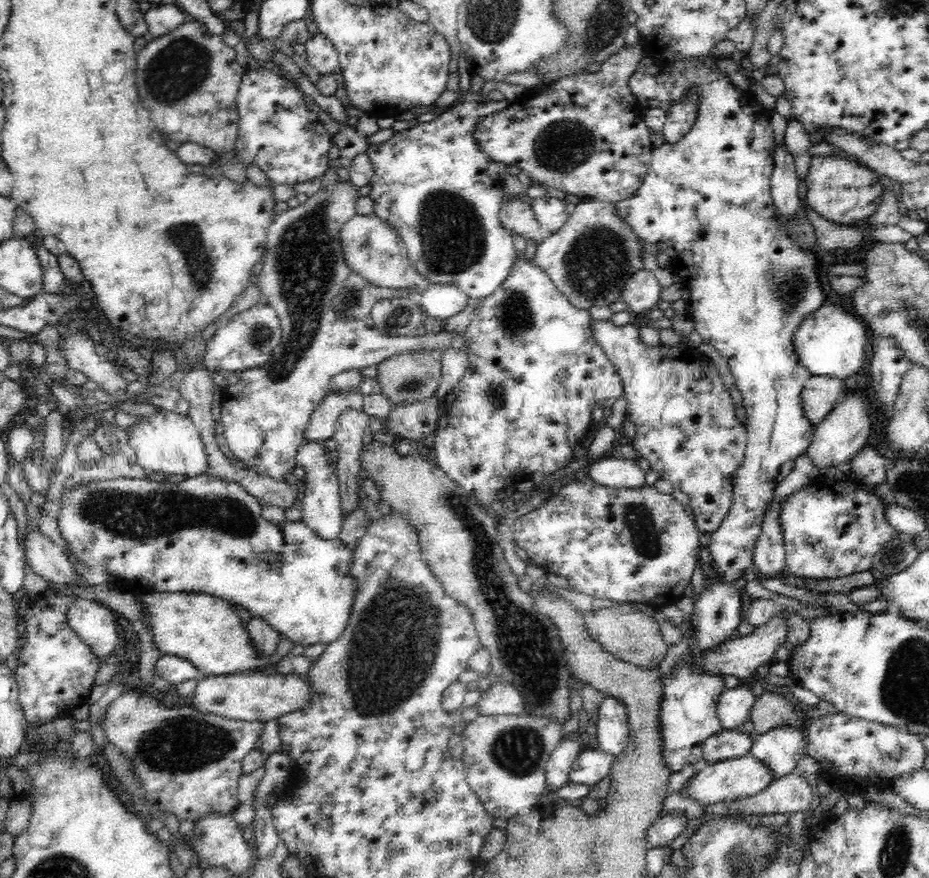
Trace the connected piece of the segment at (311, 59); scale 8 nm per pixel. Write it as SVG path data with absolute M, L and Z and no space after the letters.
M318 32L309 35L305 47L304 58L307 65L312 65L314 70L324 76L339 72L340 65L336 47L327 40L324 34Z

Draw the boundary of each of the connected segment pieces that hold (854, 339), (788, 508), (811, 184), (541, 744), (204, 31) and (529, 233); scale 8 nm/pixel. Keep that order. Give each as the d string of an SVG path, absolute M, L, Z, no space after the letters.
M840 304L824 305L801 320L793 332L793 351L797 361L811 376L831 376L839 379L864 370L868 356L868 327L856 315L848 314Z
M821 472L819 476L802 490L794 492L784 500L780 506L780 525L784 537L786 551L785 564L793 577L802 579L828 579L841 578L872 570L872 562L876 553L887 542L899 536L884 516L887 505L877 494L873 493L878 486L867 486L854 475L850 480L829 480L827 472Z
M838 152L836 155L814 156L811 160L808 174L806 174L805 182L807 186L806 204L812 210L815 210L822 217L836 223L837 225L850 225L857 220L868 219L869 216L878 208L884 186L878 183L880 175L872 168L863 165L854 157L848 158L844 156L844 152Z
M534 715L482 716L468 722L461 733L467 784L494 819L519 817L545 794L546 763L562 740L562 725Z
M186 22L163 37L153 38L137 53L138 90L140 100L152 114L152 124L170 140L183 144L194 142L221 155L235 148L239 129L236 98L240 82L247 70L236 61L236 51L227 46L220 35L212 34L206 25Z
M516 198L502 200L499 217L502 226L508 232L515 232L525 240L534 240L536 243L542 242L541 228L529 201Z

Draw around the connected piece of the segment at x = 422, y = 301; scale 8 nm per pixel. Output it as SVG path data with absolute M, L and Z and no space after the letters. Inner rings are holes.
M431 283L431 286L417 299L426 317L446 322L462 312L470 299L466 294L451 285Z

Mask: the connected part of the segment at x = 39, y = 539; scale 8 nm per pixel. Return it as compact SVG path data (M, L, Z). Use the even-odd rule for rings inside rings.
M27 531L23 550L30 570L54 585L70 582L74 569L62 546L40 531Z

